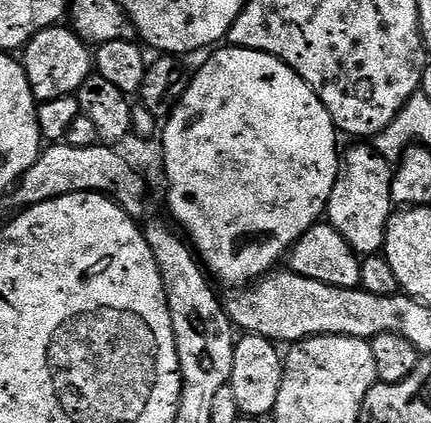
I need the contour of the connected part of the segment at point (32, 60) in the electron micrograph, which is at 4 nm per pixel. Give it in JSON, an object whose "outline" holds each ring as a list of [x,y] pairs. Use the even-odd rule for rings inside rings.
{"outline":[[[63,24],[50,26],[34,34],[27,45],[22,47],[21,61],[23,71],[30,80],[31,90],[39,102],[78,93],[81,84],[93,73],[93,54],[88,43],[74,29]]]}

